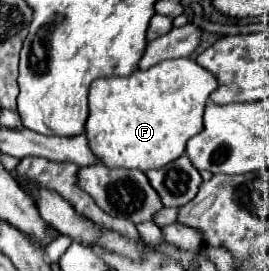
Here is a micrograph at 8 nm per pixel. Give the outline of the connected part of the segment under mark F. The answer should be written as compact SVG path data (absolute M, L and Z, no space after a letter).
M193 58L163 60L149 70L135 70L131 76L99 78L89 90L89 118L85 132L91 150L107 168L137 168L147 172L151 168L163 168L185 152L189 138L203 128L203 110L209 104L209 94L217 90L219 80L209 70L197 66Z

